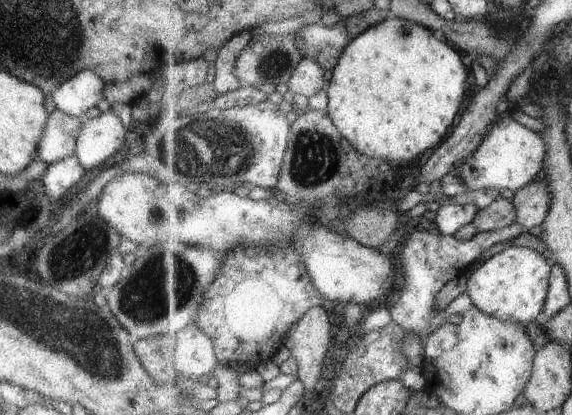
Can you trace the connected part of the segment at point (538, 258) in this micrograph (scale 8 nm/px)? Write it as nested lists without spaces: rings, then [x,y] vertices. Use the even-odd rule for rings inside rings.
[[[509,246],[507,249],[494,254],[481,266],[475,266],[471,276],[467,281],[467,294],[473,302],[488,315],[496,316],[498,319],[507,322],[520,322],[529,326],[540,320],[545,309],[546,298],[549,297],[549,287],[551,286],[551,273],[553,264],[538,251],[524,246]]]

